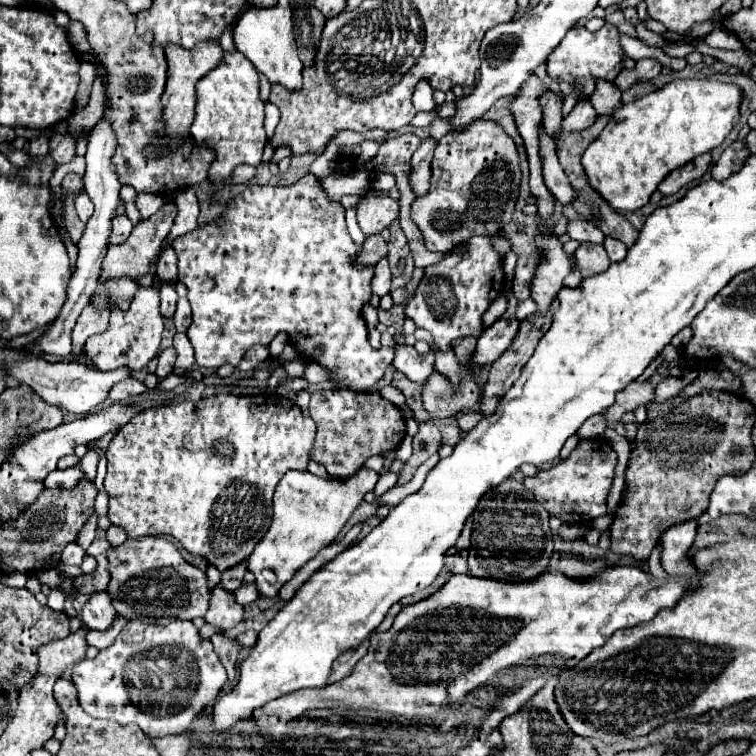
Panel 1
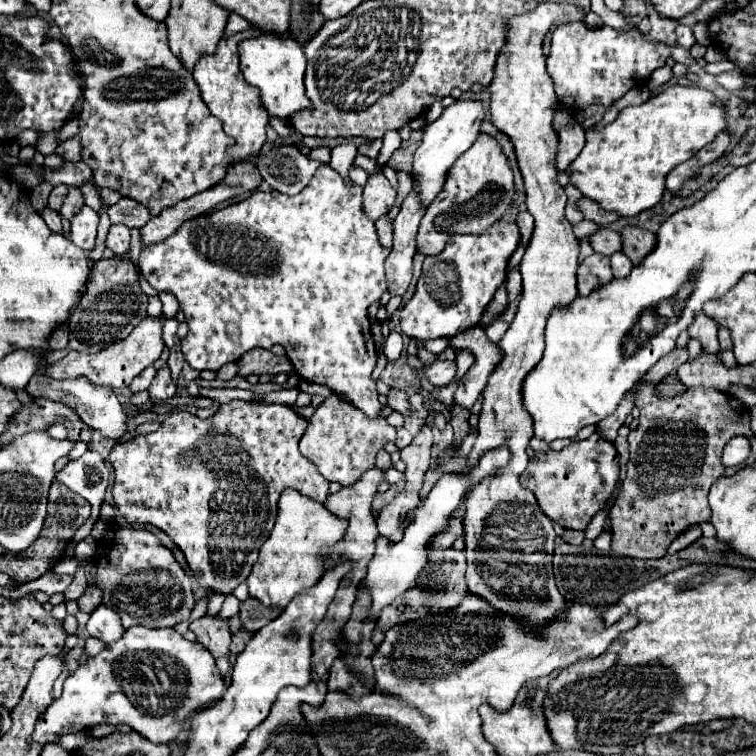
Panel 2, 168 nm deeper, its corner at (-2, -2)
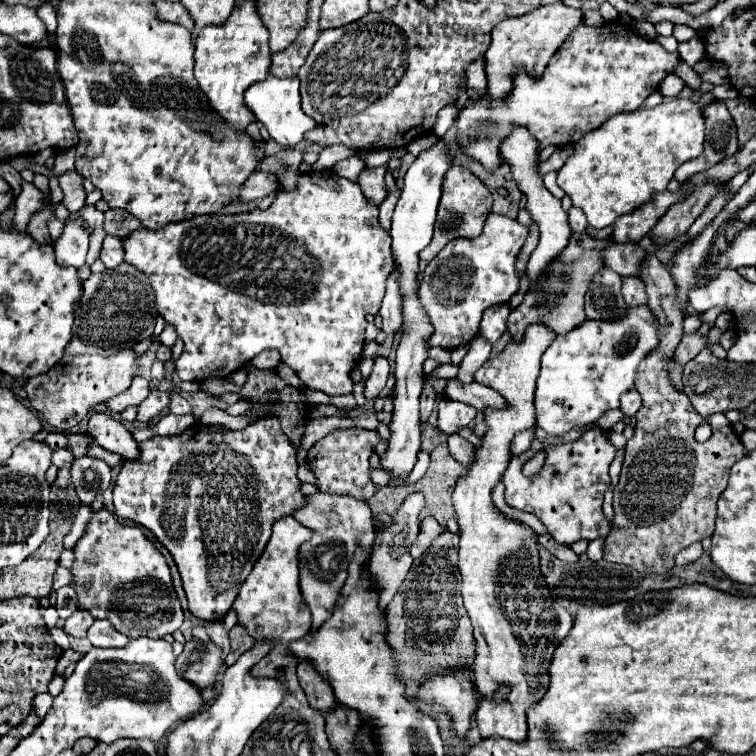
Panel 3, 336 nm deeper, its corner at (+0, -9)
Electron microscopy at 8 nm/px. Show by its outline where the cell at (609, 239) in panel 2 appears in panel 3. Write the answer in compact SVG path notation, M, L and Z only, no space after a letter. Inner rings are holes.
M613 242L603 250L605 266L621 276L639 276L641 264L645 262L645 250L639 244Z

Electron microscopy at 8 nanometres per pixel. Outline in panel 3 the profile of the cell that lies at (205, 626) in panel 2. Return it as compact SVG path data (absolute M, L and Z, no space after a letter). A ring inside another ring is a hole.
M195 640L185 644L183 654L175 662L177 674L183 680L197 686L199 690L215 684L215 676L221 666L223 666L223 652L213 642L201 644Z

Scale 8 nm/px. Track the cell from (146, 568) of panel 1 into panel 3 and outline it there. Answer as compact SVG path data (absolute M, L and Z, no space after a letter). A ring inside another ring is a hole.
M101 508L93 512L85 534L75 544L73 552L75 562L71 566L71 586L75 592L79 588L77 608L85 608L93 618L107 618L129 638L163 638L165 634L173 634L183 624L183 610L165 612L159 602L155 602L157 606L153 606L155 610L151 614L137 614L137 592L163 592L163 578L171 578L163 554L137 526L125 526L107 508Z

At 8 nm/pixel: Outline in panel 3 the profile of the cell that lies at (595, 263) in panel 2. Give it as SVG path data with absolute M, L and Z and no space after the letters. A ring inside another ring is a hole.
M603 268L595 274L595 280L585 296L587 320L617 322L627 314L627 306L621 296L621 284L623 278L609 268Z

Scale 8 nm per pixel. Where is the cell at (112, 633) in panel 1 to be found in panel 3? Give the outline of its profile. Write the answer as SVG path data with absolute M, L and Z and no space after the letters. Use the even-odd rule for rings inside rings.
M65 650L65 652L61 654L61 658L59 658L59 662L57 662L55 674L57 674L57 676L63 676L63 674L65 674L65 668L67 668L69 664L77 662L79 658L81 658L81 654L77 654L75 650Z

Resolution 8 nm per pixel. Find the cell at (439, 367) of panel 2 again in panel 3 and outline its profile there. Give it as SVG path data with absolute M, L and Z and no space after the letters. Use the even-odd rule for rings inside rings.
M449 380L449 384L445 386L445 396L451 398L451 400L465 402L465 404L477 408L477 410L485 410L485 408L501 410L501 408L507 408L507 402L499 392L491 390L489 386L477 384L477 382L461 384L459 380Z

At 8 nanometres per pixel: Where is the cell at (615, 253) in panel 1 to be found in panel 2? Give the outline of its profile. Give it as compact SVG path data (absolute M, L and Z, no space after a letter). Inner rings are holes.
M623 251L613 253L613 255L609 257L609 261L611 261L611 267L613 267L613 275L615 275L615 277L627 277L627 275L629 275L629 269L633 267L633 263L625 257Z

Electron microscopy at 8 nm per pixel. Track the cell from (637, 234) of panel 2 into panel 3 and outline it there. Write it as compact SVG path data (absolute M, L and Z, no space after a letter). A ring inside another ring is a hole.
M649 254L647 264L643 264L643 282L647 286L649 308L655 314L659 328L663 330L659 330L659 346L647 354L647 358L639 364L637 374L635 374L635 388L643 396L643 406L635 414L637 418L635 434L625 446L625 462L621 470L621 480L617 488L613 490L615 516L613 516L613 528L603 544L603 560L629 566L641 574L665 574L667 570L675 566L677 552L713 534L719 494L727 486L731 466L737 460L741 460L747 450L739 442L739 436L733 432L725 414L709 416L709 424L713 428L713 436L709 442L695 440L695 428L701 424L703 418L691 408L691 402L687 400L687 396L681 394L681 390L673 388L671 378L669 378L669 364L683 336L683 314L675 306L675 284L667 268L653 254ZM661 548L667 550L665 556L659 554Z

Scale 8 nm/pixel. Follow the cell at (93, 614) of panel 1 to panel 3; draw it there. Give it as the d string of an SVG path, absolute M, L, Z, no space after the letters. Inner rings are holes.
M95 620L93 626L89 628L87 638L91 640L93 646L101 646L101 648L123 648L129 644L129 638L117 632L107 620Z

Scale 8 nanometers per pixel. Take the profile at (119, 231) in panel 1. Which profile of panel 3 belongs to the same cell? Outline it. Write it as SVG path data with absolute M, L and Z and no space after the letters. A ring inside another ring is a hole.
M105 236L103 250L101 250L101 262L105 268L117 268L123 262L123 246L117 236Z

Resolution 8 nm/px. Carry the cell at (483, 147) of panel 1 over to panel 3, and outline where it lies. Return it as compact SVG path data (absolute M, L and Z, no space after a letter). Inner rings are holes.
M451 166L443 176L443 194L441 194L441 202L439 202L433 240L431 240L431 244L427 248L423 248L419 258L429 262L453 238L461 238L461 236L475 238L475 236L479 236L479 232L483 230L483 224L485 224L485 220L487 220L487 216L491 212L491 204L493 204L493 196L491 196L487 186L479 178L475 178L463 166Z

